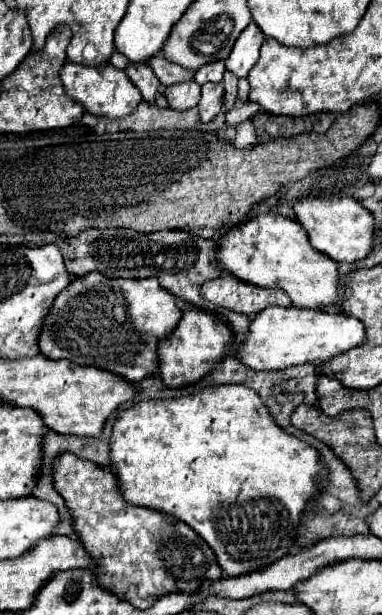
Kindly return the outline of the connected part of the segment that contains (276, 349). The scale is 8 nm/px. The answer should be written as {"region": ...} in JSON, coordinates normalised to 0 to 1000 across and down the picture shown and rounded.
{"region":[[[707,498],[665,514],[654,524],[649,546],[623,566],[618,582],[654,602],[738,602],[775,592],[832,592],[906,569],[948,559],[953,527],[921,514],[895,514],[890,507],[838,507],[812,501],[733,501]]]}

